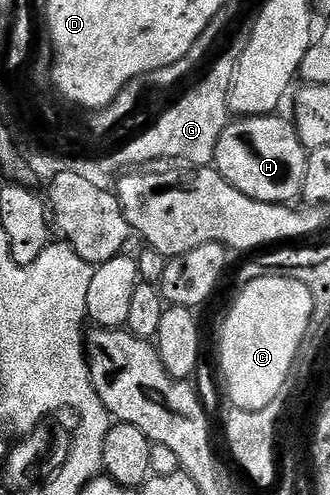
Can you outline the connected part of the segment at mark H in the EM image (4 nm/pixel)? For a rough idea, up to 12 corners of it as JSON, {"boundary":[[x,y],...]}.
{"boundary":[[280,114],[234,118],[215,170],[255,201],[302,198],[309,151]]}

